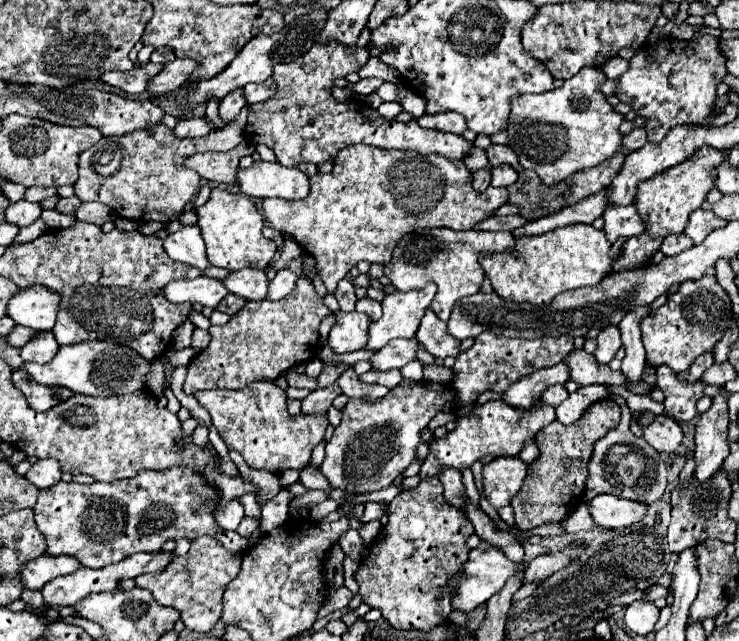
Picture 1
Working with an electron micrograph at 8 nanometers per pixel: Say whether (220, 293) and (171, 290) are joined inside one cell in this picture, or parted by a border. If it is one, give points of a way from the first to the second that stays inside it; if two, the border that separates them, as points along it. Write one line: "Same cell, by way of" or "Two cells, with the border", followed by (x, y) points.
Same cell, by way of (219, 296)

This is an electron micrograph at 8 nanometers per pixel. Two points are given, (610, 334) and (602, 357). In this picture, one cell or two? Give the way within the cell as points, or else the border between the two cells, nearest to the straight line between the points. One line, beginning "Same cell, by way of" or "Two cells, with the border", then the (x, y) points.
Same cell, by way of (605, 346)

